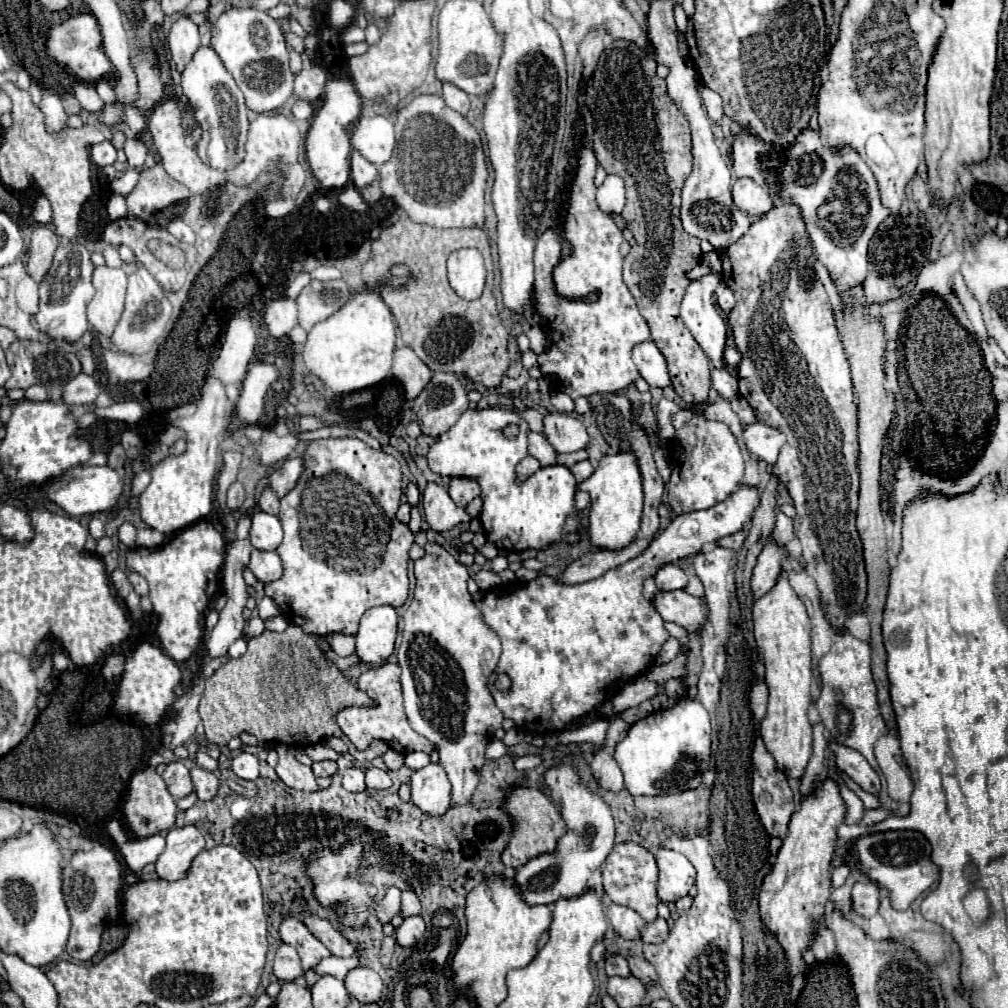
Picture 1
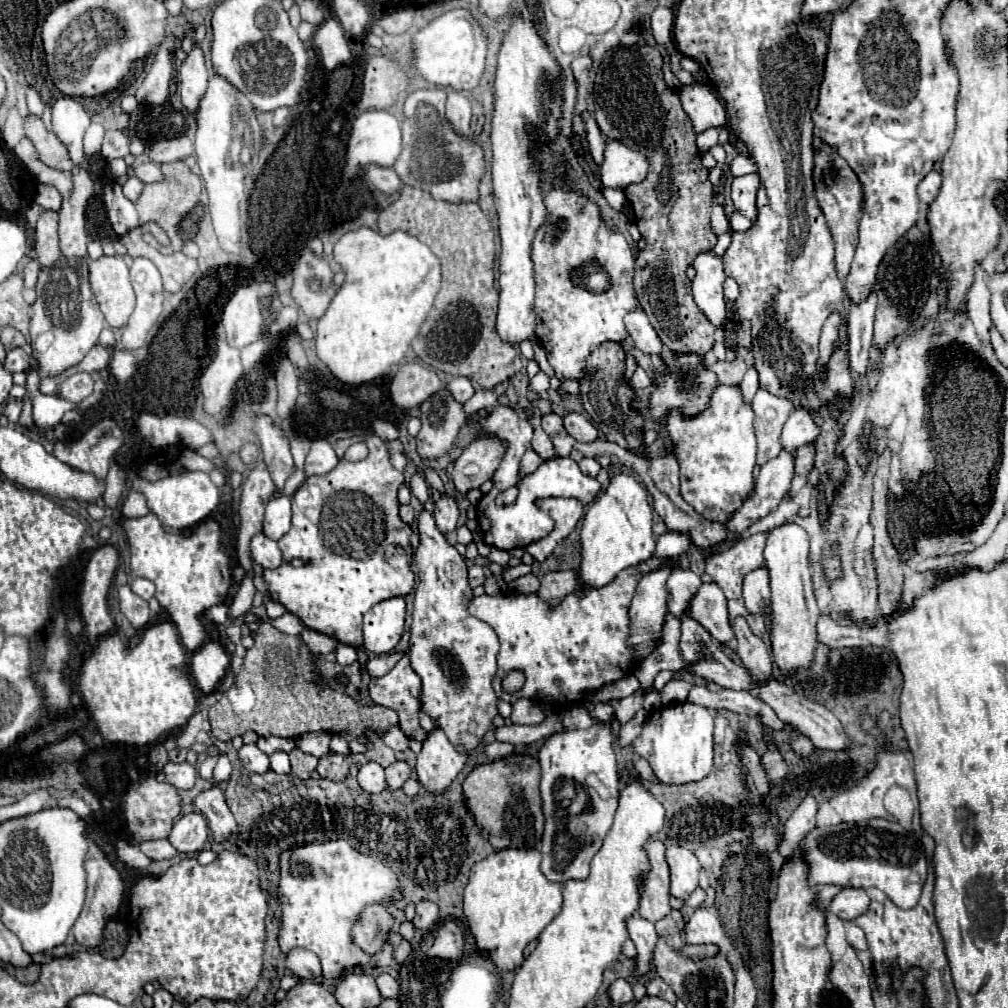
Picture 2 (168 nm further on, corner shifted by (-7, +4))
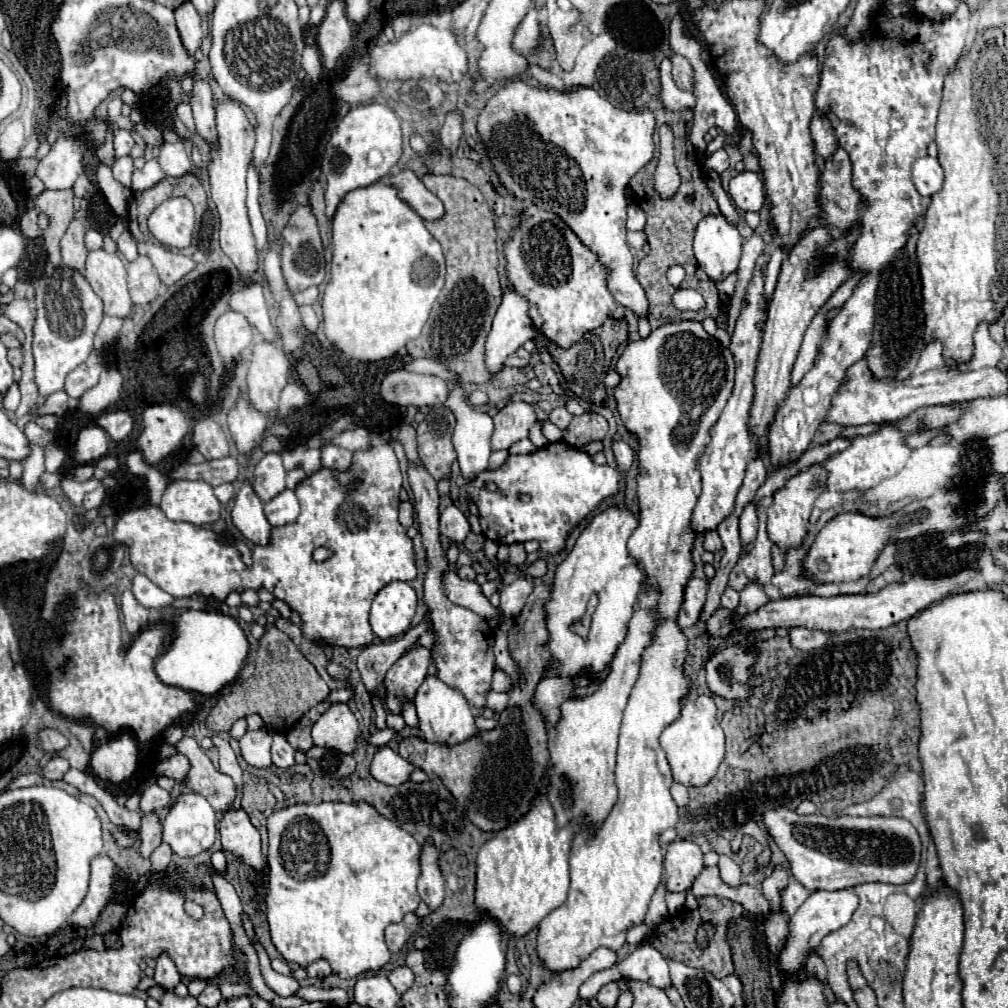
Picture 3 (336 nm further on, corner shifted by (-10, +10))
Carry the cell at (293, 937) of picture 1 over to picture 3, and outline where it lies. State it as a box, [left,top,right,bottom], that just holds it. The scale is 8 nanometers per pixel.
[268,802,420,978]

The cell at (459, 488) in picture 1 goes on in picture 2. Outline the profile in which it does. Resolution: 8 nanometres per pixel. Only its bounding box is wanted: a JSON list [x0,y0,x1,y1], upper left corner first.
[453,436,505,494]

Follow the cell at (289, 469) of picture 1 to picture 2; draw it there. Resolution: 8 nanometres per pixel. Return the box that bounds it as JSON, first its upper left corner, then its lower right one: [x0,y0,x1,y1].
[305,440,339,476]

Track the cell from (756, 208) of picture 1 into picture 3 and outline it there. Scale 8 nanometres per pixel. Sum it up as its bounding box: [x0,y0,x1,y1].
[728,172,766,212]

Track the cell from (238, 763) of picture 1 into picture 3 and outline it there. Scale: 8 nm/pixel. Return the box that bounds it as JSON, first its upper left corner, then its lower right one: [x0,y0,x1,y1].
[240,728,272,768]

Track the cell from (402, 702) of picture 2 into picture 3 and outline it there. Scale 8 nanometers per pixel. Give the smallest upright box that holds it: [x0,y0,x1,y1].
[384,648,430,714]

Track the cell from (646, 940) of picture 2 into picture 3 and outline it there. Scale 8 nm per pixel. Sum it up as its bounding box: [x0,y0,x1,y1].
[580,942,670,1000]

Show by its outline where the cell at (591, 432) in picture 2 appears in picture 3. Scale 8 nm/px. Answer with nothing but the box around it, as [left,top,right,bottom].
[564,412,608,448]

